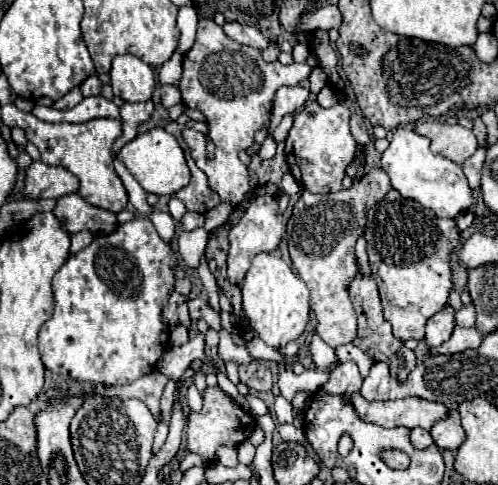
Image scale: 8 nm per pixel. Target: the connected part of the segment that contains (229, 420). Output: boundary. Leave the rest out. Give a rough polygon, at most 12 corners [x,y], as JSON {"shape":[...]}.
{"shape":[[218,386],[202,412],[190,412],[188,450],[212,460],[218,446],[238,446],[254,420]]}

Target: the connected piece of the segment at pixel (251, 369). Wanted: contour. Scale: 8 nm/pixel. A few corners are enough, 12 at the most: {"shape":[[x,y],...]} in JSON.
{"shape":[[268,362],[238,367],[238,375],[250,390],[270,392],[272,370]]}

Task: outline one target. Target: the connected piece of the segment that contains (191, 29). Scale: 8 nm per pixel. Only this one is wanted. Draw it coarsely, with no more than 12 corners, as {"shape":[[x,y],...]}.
{"shape":[[195,6],[178,12],[178,52],[188,52],[196,38]]}

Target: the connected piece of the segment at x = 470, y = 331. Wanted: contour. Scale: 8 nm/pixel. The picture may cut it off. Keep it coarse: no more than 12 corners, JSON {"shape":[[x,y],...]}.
{"shape":[[456,328],[448,342],[428,354],[458,354],[478,348],[476,328]]}

